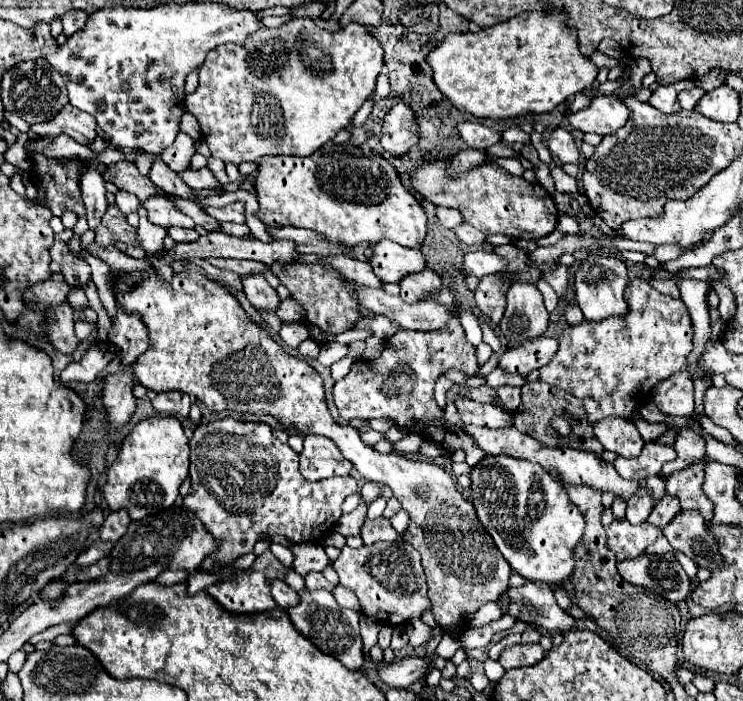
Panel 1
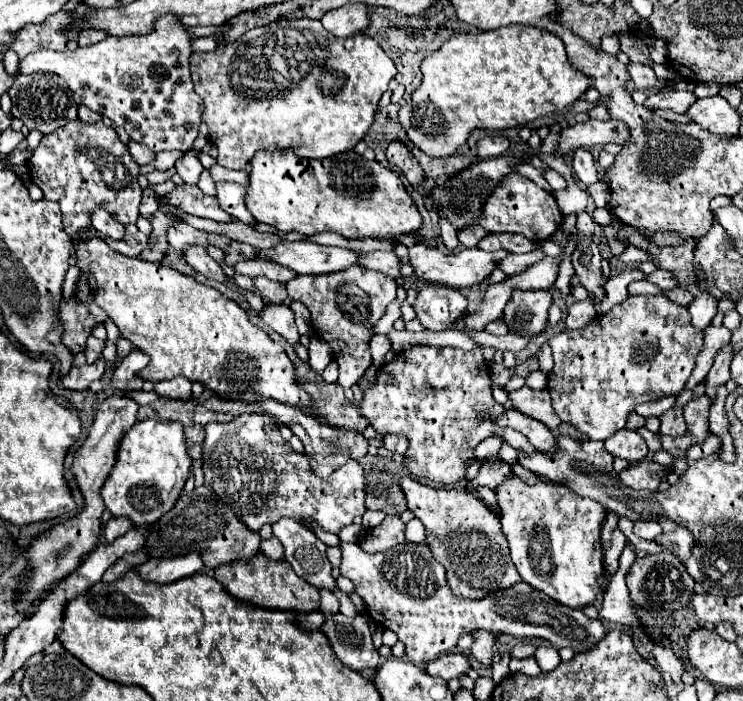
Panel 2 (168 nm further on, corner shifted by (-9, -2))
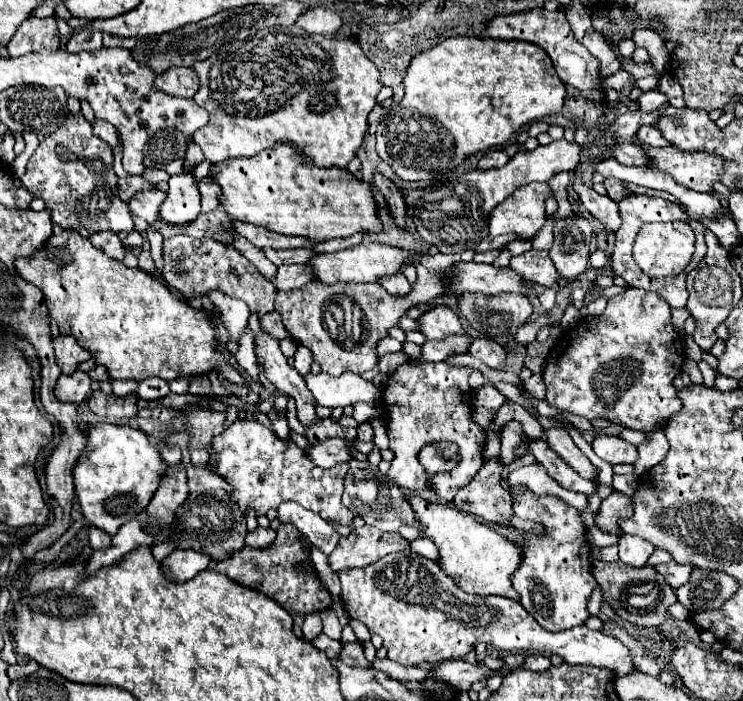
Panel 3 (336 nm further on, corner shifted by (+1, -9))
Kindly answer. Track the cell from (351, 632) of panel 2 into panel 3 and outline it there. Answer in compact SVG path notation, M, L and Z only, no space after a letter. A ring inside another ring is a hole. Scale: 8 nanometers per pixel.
M352 642L352 644L344 644L340 660L346 662L348 666L362 666L362 668L370 668L370 662L364 658L362 654L362 644Z

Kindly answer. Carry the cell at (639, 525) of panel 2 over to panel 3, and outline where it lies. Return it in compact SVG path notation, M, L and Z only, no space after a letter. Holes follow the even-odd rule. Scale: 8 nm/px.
M624 534L618 540L618 548L620 548L620 562L624 562L626 566L632 568L640 568L646 566L650 554L654 552L654 546L650 546L650 542L632 536L632 534Z

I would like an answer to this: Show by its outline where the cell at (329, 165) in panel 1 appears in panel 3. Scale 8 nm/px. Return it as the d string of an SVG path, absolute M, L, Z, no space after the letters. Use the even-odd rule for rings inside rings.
M276 142L272 148L262 150L252 158L228 158L226 162L212 164L208 176L220 186L222 194L218 200L232 218L246 224L268 228L278 234L304 236L314 242L324 242L336 236L352 236L356 232L382 230L382 224L376 216L376 202L372 198L370 184L356 180L348 170L320 168L316 164L310 164L310 160L292 144Z

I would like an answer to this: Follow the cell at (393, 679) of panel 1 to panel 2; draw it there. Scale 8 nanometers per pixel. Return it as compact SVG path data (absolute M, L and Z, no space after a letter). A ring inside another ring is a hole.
M458 651L442 655L426 665L426 673L430 677L440 677L444 681L448 681L452 677L460 677L462 673L466 673L466 669L468 669L468 659L466 659L466 655L462 655Z

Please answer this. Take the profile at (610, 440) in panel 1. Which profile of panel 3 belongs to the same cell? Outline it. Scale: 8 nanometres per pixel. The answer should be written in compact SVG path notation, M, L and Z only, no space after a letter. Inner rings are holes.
M598 436L592 442L592 450L608 464L634 464L638 458L636 446L620 440L618 436Z

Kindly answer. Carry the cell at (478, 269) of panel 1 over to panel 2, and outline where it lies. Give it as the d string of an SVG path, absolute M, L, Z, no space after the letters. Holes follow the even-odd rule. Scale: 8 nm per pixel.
M534 249L532 253L524 253L524 255L508 255L500 263L496 263L496 269L504 271L506 275L514 275L514 273L520 273L526 267L538 263L542 257L544 257L544 253L540 249Z

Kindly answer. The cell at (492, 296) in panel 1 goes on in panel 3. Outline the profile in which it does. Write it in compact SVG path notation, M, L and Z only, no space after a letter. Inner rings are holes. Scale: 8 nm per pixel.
M476 338L472 344L470 344L470 350L468 350L474 358L478 358L480 362L484 362L488 368L494 368L494 370L502 370L506 366L506 352L504 348L494 342L494 340L486 340L486 338Z

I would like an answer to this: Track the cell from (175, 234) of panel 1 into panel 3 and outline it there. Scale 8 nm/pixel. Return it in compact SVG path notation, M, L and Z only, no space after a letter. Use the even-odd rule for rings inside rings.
M214 290L208 294L208 298L214 302L214 306L220 310L220 318L224 322L224 328L232 342L238 342L246 330L250 312L248 306L242 300L232 300L230 296Z

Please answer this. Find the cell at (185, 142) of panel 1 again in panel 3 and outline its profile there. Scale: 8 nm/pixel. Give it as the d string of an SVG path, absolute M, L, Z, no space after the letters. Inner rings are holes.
M178 174L170 176L168 180L168 192L166 200L160 206L160 220L164 224L190 224L200 214L200 192L194 184L192 174Z

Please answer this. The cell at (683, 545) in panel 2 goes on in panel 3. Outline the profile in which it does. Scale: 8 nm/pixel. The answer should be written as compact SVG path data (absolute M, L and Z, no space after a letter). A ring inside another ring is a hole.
M668 562L668 564L656 566L656 572L664 576L664 580L672 586L672 590L678 590L680 586L684 586L688 582L690 572L692 572L692 566L678 564L678 562Z

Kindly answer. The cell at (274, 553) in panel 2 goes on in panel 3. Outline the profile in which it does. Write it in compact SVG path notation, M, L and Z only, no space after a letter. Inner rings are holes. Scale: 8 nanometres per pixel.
M258 526L256 530L246 534L246 544L254 546L254 548L262 548L262 546L270 546L274 542L274 530L272 528L262 528Z

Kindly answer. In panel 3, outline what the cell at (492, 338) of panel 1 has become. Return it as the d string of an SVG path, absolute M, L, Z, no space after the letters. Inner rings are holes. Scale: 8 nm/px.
M512 404L512 406L514 406L514 412L516 412L516 420L524 426L526 434L530 438L542 438L542 440L546 440L546 430L540 426L540 422L532 414L528 414L526 408L522 408L518 404Z

